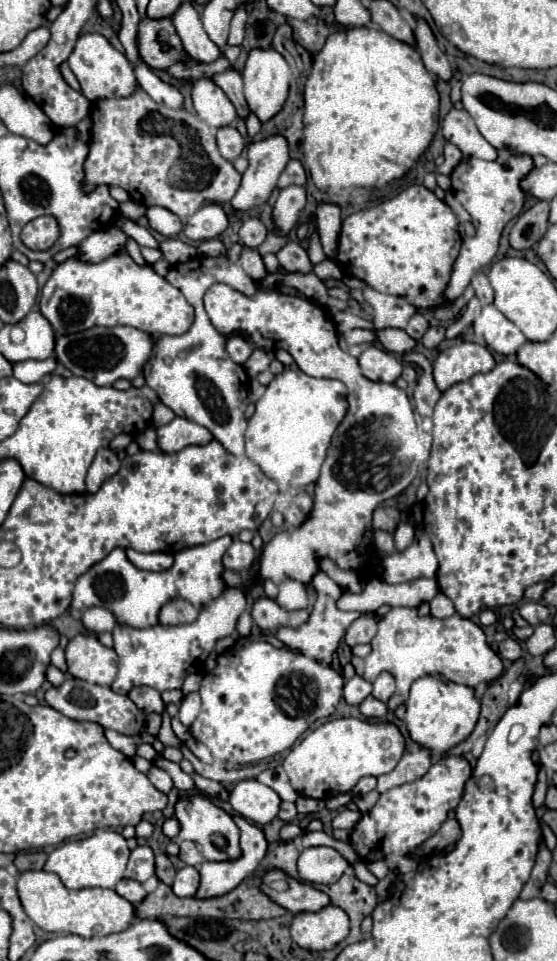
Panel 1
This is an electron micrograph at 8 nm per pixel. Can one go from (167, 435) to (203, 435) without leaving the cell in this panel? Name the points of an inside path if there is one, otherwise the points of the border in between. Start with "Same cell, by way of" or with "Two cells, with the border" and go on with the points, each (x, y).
Same cell, by way of (194, 430)

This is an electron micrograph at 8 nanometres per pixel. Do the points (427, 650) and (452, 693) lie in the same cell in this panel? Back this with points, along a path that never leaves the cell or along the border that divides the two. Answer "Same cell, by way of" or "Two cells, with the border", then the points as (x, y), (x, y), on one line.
Two cells, with the border (405, 703), (412, 684), (418, 678), (422, 678), (422, 676), (446, 677), (452, 682), (475, 688)

